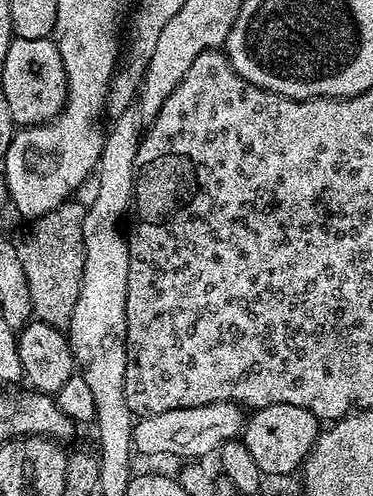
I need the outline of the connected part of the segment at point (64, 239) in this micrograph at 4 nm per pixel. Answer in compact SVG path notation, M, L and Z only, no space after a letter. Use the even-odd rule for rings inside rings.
M77 199L63 202L47 211L42 217L32 218L22 237L16 238L19 259L27 275L27 287L31 287L33 317L62 331L68 330L75 303L79 299L79 287L83 283L83 219L86 206Z

